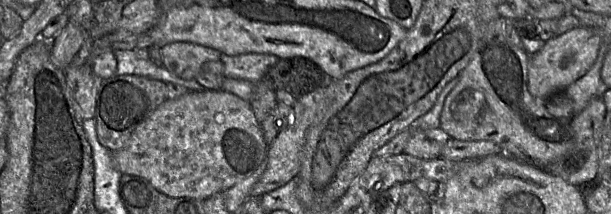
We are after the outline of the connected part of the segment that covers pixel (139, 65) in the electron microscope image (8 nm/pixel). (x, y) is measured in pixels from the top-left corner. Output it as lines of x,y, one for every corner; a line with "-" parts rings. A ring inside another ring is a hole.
116,50
117,75
139,75
162,82
179,84
190,91
209,90
202,87
196,80
185,80
164,67
159,67
147,57
146,50

